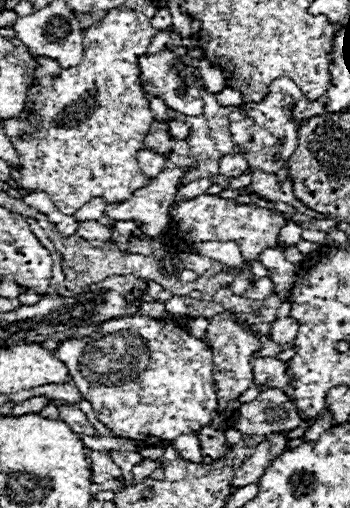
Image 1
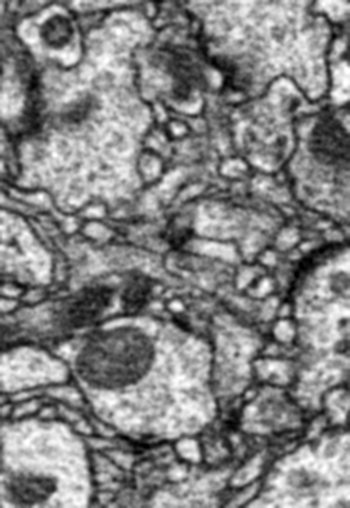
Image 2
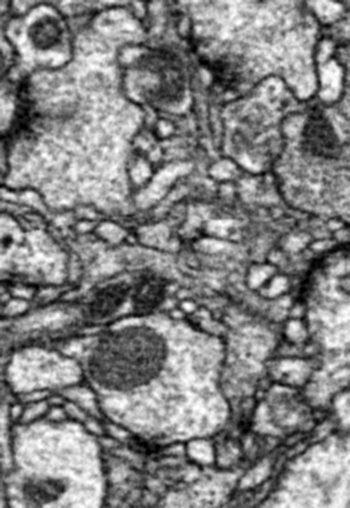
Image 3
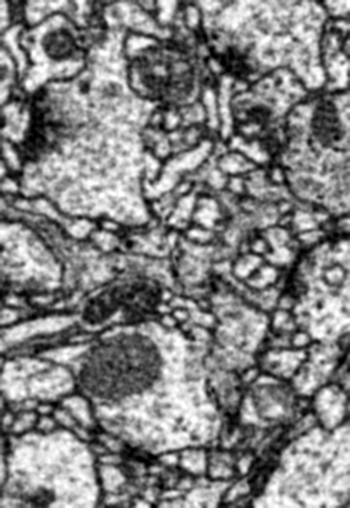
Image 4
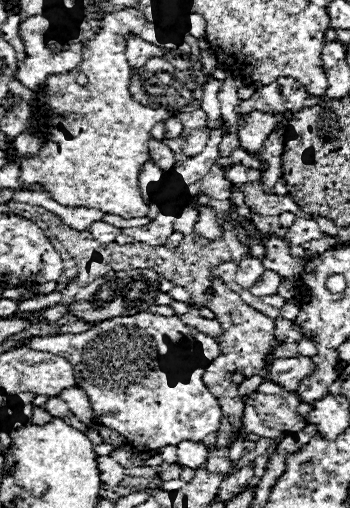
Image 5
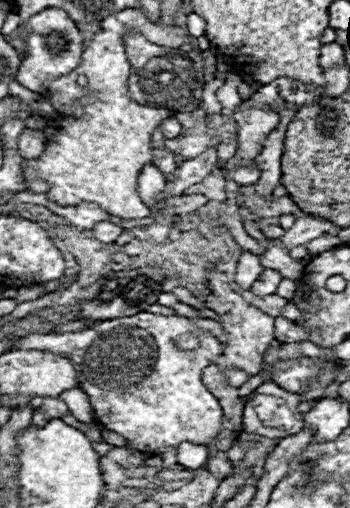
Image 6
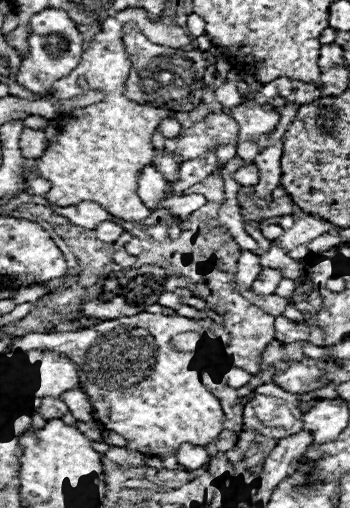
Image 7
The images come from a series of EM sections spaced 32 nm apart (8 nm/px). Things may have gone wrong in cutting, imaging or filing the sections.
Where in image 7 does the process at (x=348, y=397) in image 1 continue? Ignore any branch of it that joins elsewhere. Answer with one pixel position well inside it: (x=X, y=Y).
(x=326, y=422)

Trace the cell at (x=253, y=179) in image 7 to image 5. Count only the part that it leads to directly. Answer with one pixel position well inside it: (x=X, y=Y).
(x=240, y=175)

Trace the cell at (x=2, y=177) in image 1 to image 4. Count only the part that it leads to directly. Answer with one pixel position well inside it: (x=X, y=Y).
(x=0, y=172)

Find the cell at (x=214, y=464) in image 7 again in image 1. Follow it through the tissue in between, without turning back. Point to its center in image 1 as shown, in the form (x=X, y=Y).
(x=213, y=442)

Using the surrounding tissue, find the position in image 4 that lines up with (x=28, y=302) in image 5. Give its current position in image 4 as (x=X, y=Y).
(x=31, y=311)

